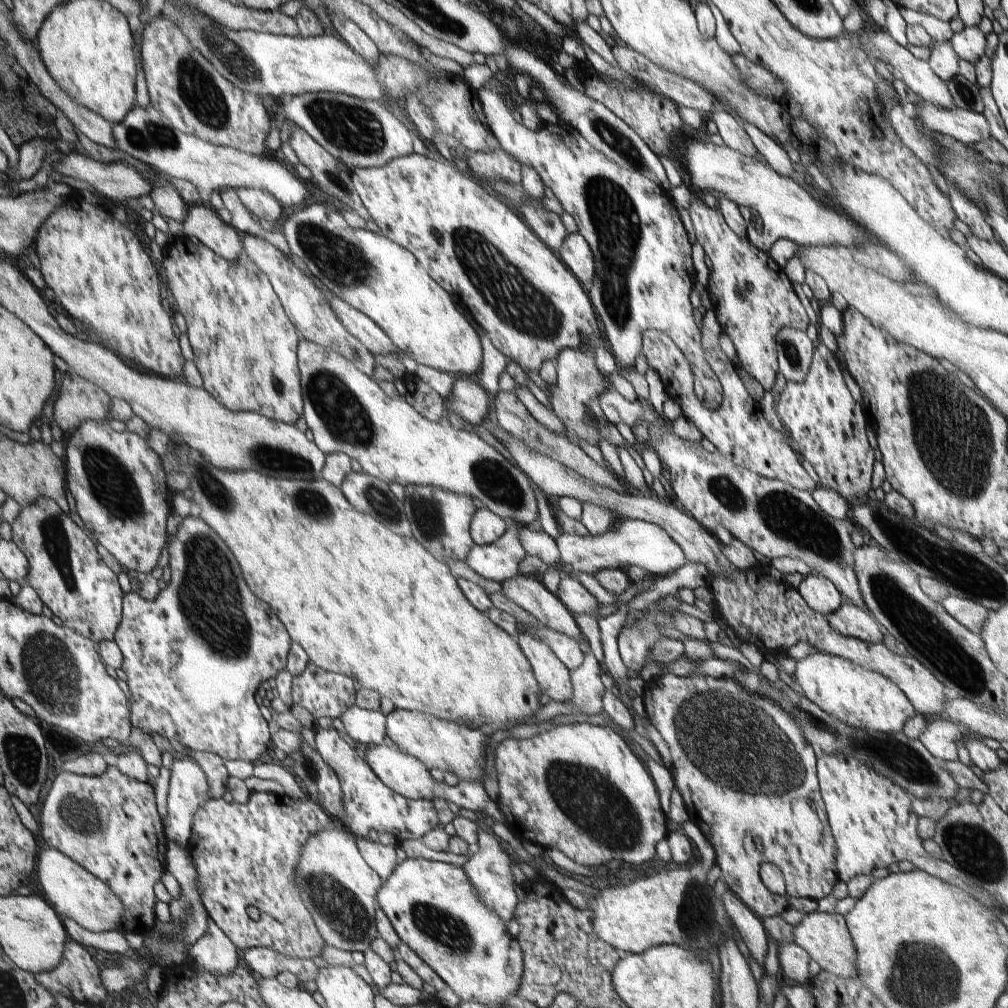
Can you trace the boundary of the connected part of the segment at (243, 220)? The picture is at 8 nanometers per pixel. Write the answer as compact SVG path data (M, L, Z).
M221 190L219 196L221 196L221 204L223 204L223 208L231 214L231 228L233 228L235 232L239 232L241 236L243 236L243 234L247 234L247 236L255 236L255 238L259 238L259 240L269 242L269 244L275 246L277 250L287 252L285 238L283 238L279 232L271 234L271 232L261 230L261 224L259 224L259 222L253 222L251 214L247 214L247 210L241 206L239 198L235 196L235 190Z

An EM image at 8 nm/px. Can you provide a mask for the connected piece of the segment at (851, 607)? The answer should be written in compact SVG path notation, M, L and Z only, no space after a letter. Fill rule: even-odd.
M839 604L839 608L827 616L827 622L843 636L871 644L883 642L883 628L865 608L859 608L855 604Z

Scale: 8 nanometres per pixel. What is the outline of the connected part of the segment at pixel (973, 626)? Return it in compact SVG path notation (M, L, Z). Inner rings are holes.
M945 594L941 600L937 600L939 606L955 620L959 622L963 628L967 628L969 632L973 634L979 634L979 628L981 628L981 622L987 614L987 610L971 600L965 600L965 598L959 598L959 596L951 596L951 594Z

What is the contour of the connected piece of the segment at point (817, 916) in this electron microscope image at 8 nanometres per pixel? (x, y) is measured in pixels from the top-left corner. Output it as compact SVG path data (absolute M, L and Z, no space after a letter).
M809 912L809 914L801 914L801 920L797 924L791 926L791 944L799 946L809 960L813 960L819 970L823 972L831 972L833 976L851 976L855 974L855 968L851 968L851 960L853 960L853 948L851 948L851 940L847 936L845 930L845 922L843 916L839 914L831 914L831 912Z

